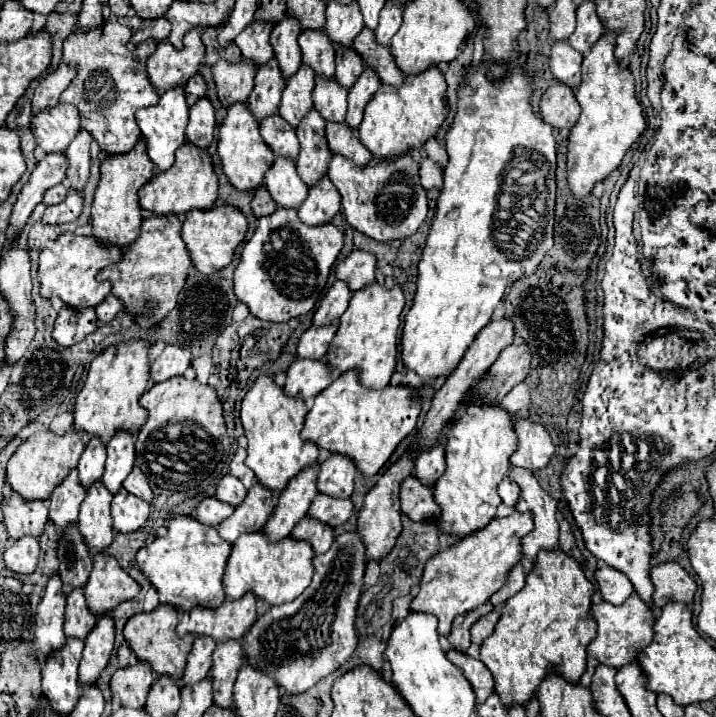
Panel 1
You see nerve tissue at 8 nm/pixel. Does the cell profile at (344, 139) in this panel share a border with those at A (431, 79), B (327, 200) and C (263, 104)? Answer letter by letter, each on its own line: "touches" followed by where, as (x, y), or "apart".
A: touches (364, 144)
B: apart
C: apart

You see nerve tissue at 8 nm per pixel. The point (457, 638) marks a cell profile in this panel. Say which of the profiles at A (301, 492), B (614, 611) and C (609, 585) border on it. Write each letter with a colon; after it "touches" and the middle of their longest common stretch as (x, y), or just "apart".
A: apart
B: apart
C: apart

